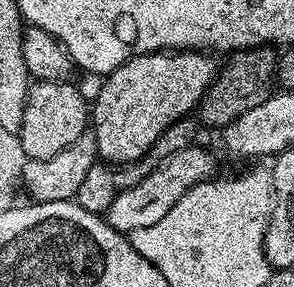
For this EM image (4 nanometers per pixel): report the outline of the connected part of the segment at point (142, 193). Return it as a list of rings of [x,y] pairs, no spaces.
[[[198,147],[182,148],[172,154],[172,158],[165,164],[152,170],[148,178],[140,178],[136,186],[121,189],[104,214],[106,223],[123,234],[144,230],[144,226],[156,226],[156,222],[160,222],[160,218],[164,218],[164,214],[168,214],[168,210],[172,210],[172,206],[176,206],[176,202],[180,202],[180,198],[188,194],[192,186],[203,184],[215,175],[213,154],[206,148]]]

